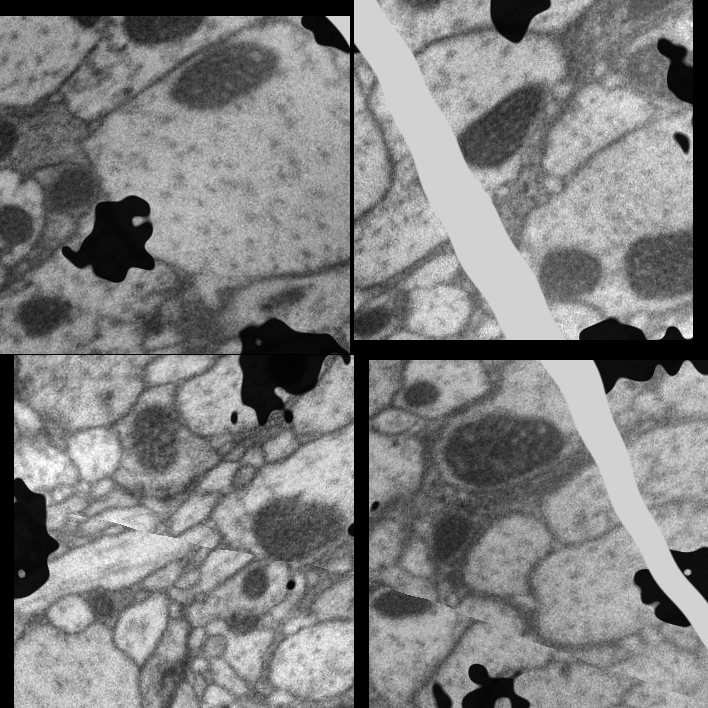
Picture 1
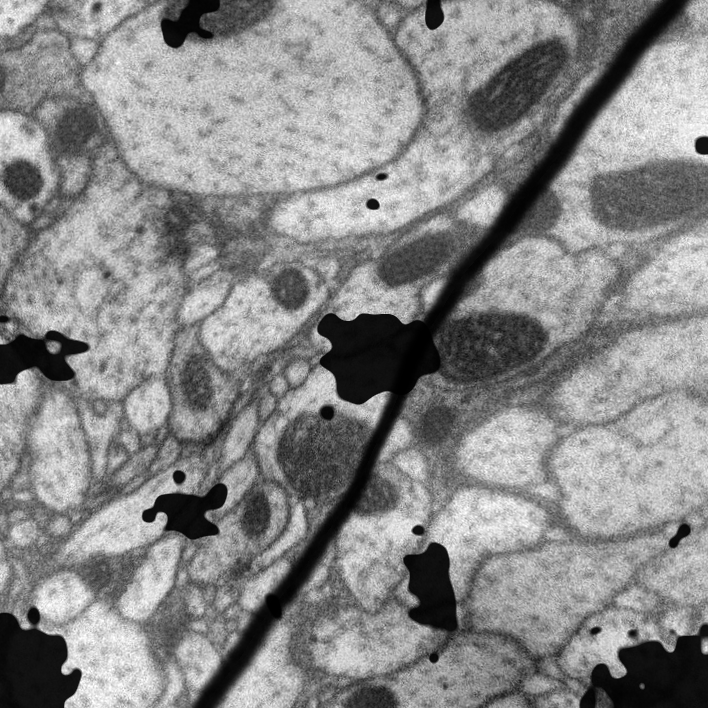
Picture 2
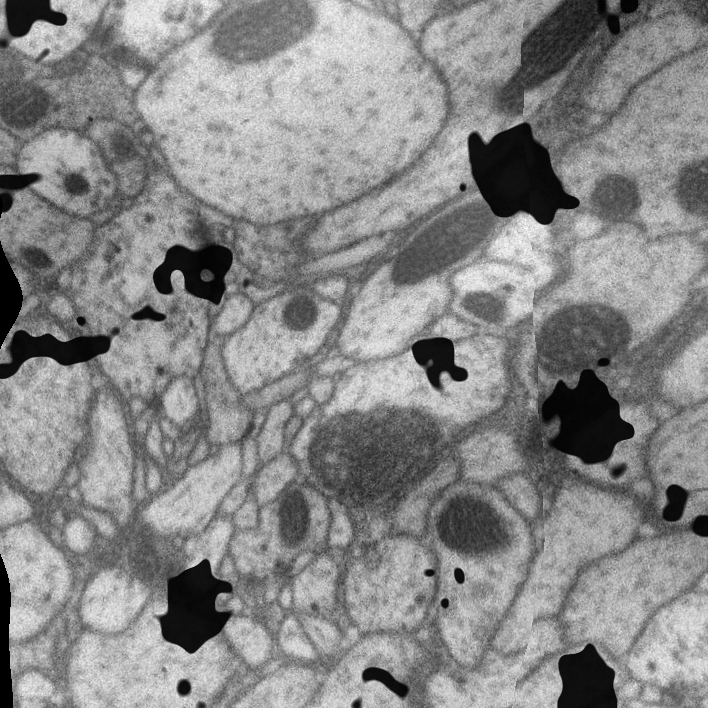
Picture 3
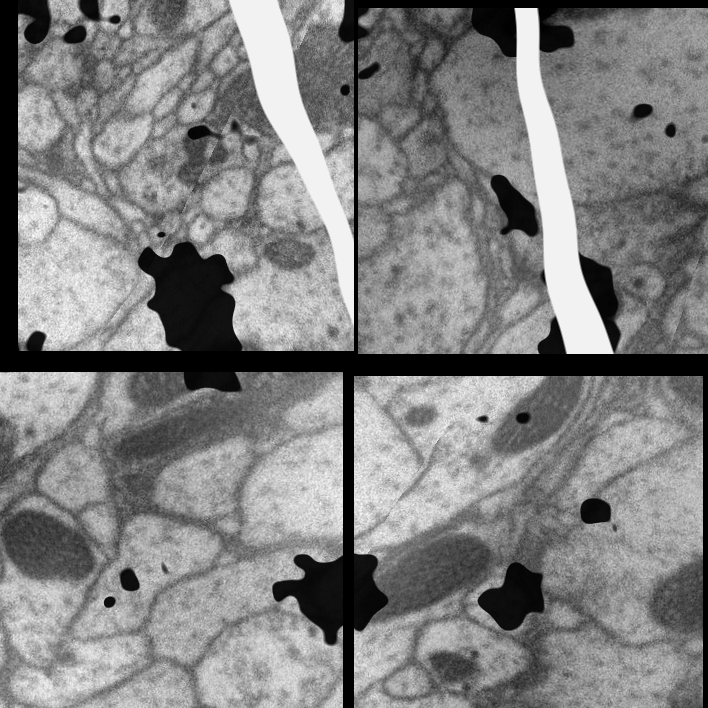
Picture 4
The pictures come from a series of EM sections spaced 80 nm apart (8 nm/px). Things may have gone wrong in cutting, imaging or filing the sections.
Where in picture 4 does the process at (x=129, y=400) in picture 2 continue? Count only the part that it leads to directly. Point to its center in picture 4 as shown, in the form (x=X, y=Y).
(x=113, y=10)

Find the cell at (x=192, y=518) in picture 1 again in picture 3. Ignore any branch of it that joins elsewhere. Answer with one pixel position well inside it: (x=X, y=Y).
(x=270, y=442)

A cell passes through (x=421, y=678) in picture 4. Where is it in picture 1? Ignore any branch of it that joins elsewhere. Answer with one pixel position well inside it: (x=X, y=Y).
(x=389, y=421)

